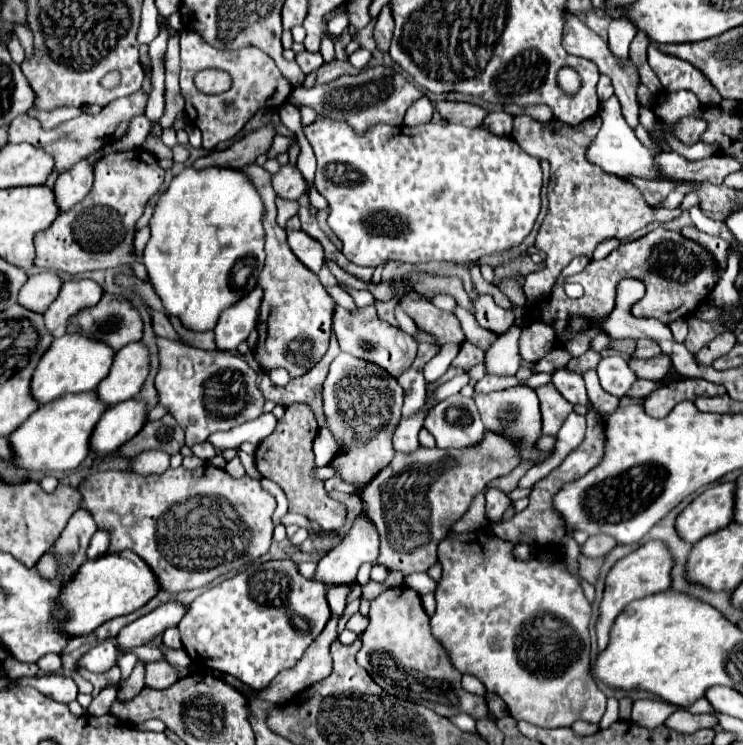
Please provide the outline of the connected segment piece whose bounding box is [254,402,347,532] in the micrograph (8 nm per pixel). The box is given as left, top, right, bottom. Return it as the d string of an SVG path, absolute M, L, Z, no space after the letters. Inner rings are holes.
M290 404L286 408L286 414L278 420L276 430L264 438L258 448L256 448L256 468L258 472L276 482L286 498L288 498L288 512L296 512L296 514L304 514L310 520L316 520L322 530L338 530L342 528L346 520L346 507L332 499L326 490L324 490L324 482L312 476L312 468L314 464L314 452L312 452L312 442L318 434L318 422L316 422L316 414L312 412L312 408L308 404Z

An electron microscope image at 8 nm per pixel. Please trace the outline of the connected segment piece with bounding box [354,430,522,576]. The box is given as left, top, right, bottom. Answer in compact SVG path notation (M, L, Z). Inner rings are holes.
M486 430L482 442L464 450L418 446L412 454L396 452L386 468L382 468L362 490L354 492L360 496L380 530L378 564L402 572L404 576L426 572L436 564L436 548L448 536L452 524L466 514L478 492L494 478L510 474L520 464L520 450L516 440Z

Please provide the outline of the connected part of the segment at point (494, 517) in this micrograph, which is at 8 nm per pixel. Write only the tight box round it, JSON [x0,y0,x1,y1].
[486,488,510,522]

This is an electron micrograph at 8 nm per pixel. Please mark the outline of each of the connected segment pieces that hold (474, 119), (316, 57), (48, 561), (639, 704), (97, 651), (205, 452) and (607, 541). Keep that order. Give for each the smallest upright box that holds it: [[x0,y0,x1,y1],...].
[[438,102,488,126],[296,50,324,74],[36,554,56,580],[631,700,676,729],[78,642,118,672],[190,442,216,462],[582,534,616,558]]

